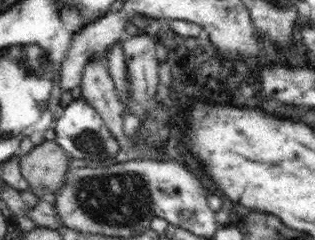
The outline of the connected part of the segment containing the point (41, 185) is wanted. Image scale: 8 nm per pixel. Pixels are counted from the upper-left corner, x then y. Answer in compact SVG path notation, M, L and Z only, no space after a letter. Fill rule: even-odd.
M55 141L29 147L27 155L19 159L21 173L29 183L29 190L42 199L54 196L64 182L69 159Z

